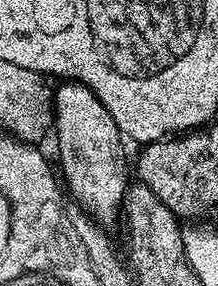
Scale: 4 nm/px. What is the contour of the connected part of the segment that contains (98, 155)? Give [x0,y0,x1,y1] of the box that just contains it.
[52,80,128,228]

